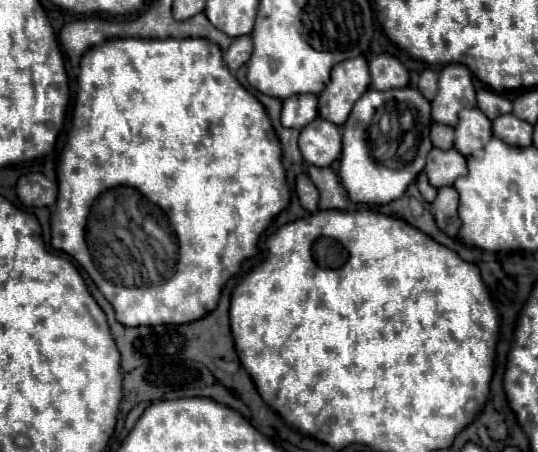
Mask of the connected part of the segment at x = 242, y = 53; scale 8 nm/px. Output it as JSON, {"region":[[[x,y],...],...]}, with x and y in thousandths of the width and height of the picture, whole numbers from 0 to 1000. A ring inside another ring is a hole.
{"region":[[[450,77],[431,91],[428,108],[416,117],[416,135],[420,135],[424,153],[435,162],[454,139],[461,139],[465,122],[468,122],[468,86],[465,86],[465,77]]]}

